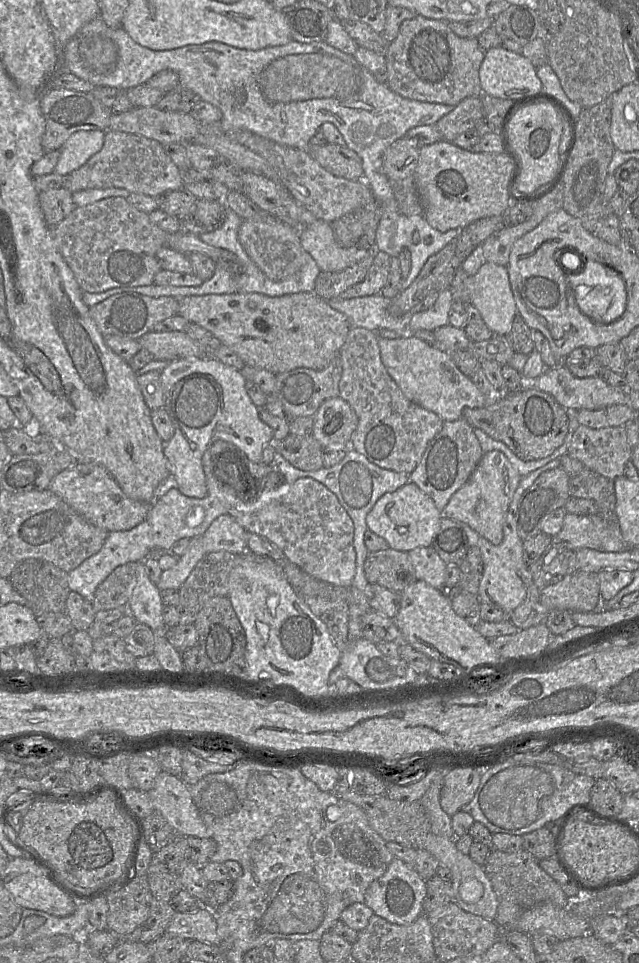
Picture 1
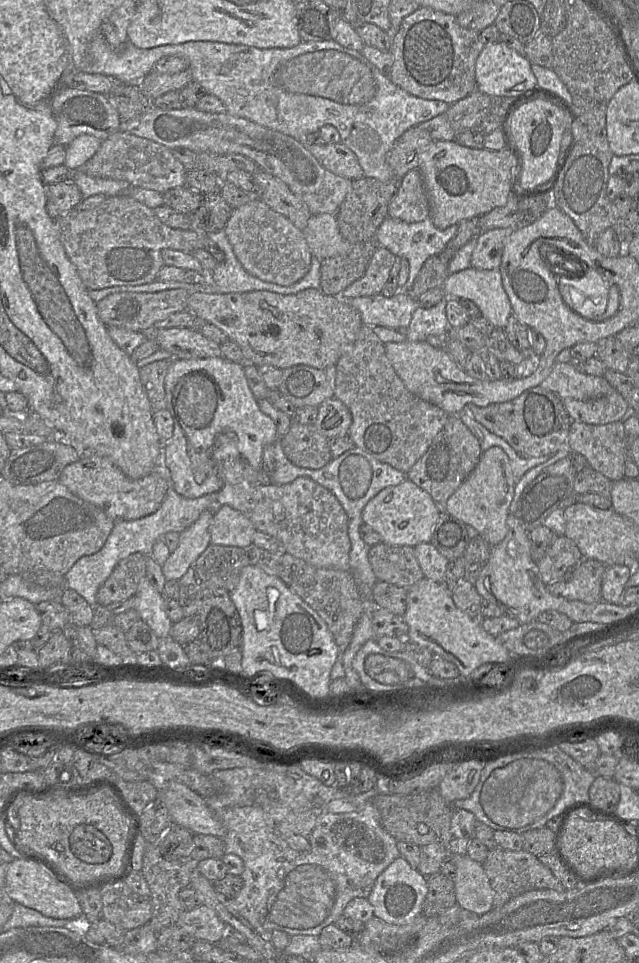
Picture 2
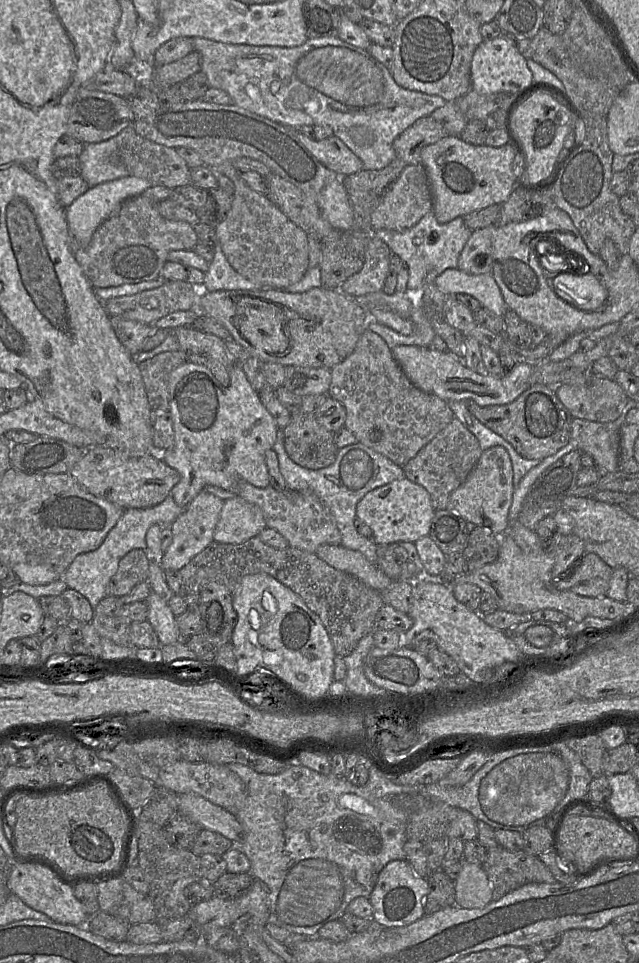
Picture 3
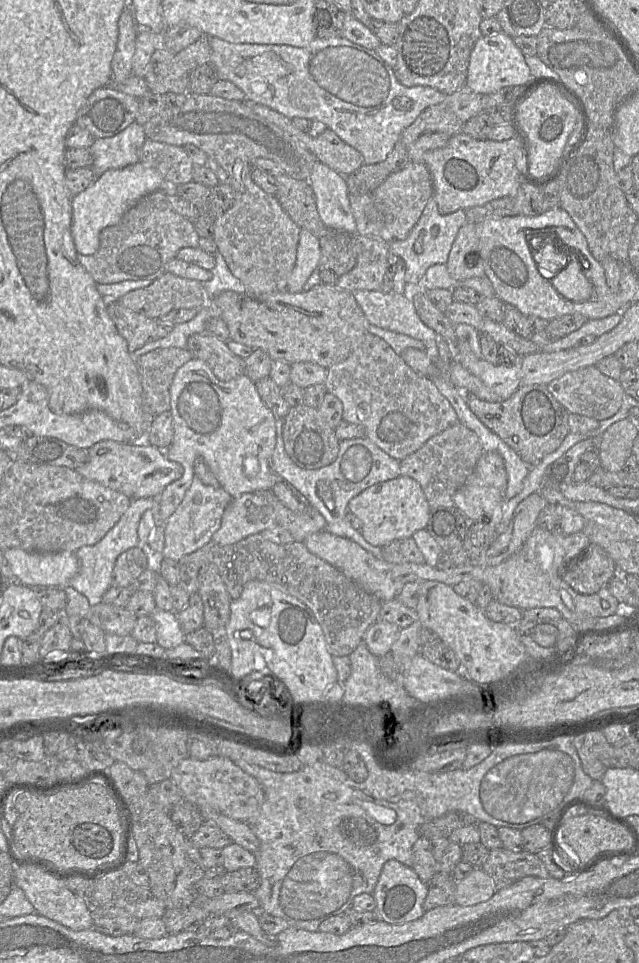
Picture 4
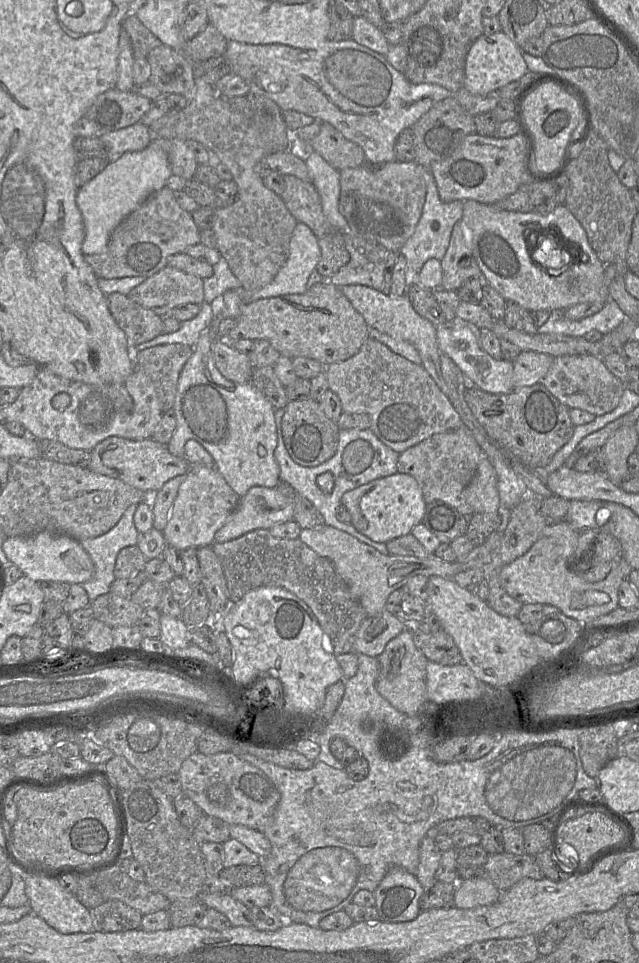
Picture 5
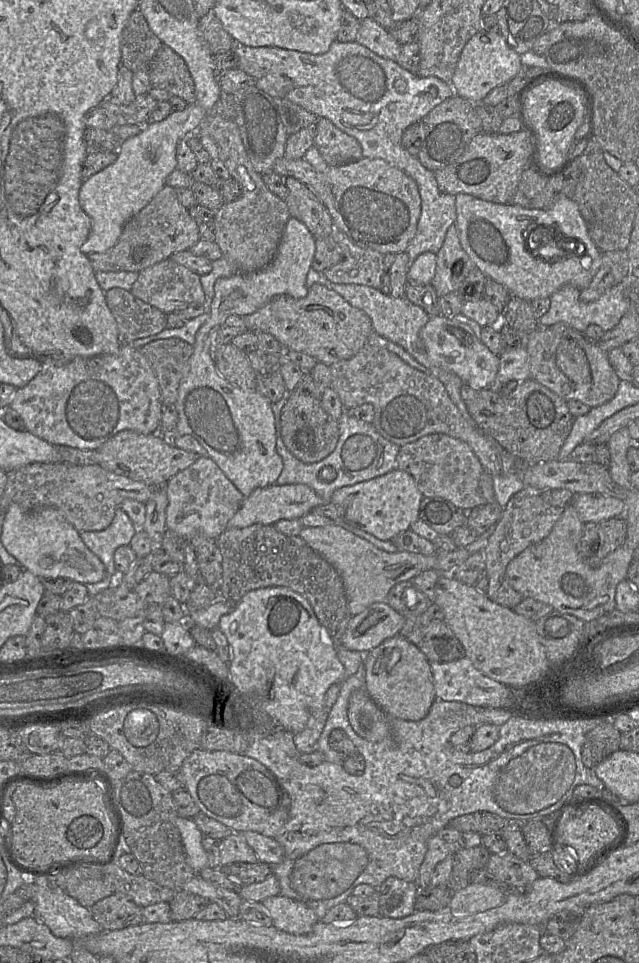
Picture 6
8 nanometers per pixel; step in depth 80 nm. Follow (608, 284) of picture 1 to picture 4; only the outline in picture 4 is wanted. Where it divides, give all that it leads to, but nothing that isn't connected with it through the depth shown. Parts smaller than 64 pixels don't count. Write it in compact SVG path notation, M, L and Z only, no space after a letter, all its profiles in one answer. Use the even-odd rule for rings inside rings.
M572 260L551 279L557 292L574 302L584 302L593 295L593 286L583 273L579 260Z

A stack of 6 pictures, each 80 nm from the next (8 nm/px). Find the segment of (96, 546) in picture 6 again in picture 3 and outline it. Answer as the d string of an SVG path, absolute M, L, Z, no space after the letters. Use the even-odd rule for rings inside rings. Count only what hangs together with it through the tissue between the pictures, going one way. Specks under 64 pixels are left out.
M170 494L161 503L153 507L126 509L102 544L94 551L76 556L62 574L62 579L68 588L83 595L94 609L106 597L107 586L116 573L121 559L134 549L147 549L146 533L149 527L152 525L158 525L161 528L170 527L182 511L183 508L175 503Z

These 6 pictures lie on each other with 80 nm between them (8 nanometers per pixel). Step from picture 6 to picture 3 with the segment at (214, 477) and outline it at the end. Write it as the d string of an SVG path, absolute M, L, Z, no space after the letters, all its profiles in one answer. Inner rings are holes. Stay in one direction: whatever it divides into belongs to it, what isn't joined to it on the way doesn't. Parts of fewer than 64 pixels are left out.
M202 490L186 507L183 508L182 513L170 526L172 531L172 542L168 549L163 553L160 560L160 567L163 570L179 571L194 556L213 542L213 534L223 504L224 500Z

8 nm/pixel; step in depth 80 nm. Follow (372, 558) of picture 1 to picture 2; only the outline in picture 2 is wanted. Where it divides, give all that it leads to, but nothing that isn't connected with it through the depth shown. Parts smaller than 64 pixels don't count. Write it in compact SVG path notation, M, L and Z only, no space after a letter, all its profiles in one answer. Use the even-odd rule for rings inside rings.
M383 543L370 547L368 560L379 582L408 589L424 578L410 546L389 546Z

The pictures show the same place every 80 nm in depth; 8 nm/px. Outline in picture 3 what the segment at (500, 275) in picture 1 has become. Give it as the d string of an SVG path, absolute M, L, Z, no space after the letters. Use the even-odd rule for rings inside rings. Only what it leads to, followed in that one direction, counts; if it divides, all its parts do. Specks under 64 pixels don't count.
M448 268L435 278L433 284L450 296L471 295L483 308L500 316L509 309L491 272L473 275L458 268Z

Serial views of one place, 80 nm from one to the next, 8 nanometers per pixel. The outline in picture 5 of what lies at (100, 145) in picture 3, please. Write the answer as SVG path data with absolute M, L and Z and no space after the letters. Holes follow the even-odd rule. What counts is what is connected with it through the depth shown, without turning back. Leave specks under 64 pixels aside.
M137 122L128 127L106 132L100 136L109 162L118 160L124 153L145 149L152 140L149 127Z

